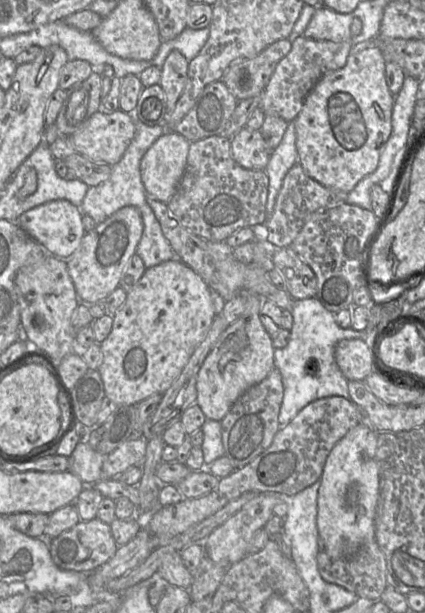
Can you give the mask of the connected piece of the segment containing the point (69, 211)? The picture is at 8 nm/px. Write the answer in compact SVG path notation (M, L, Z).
M57 199L38 205L19 216L16 223L43 249L53 256L68 259L79 247L85 230L82 211L65 199Z

